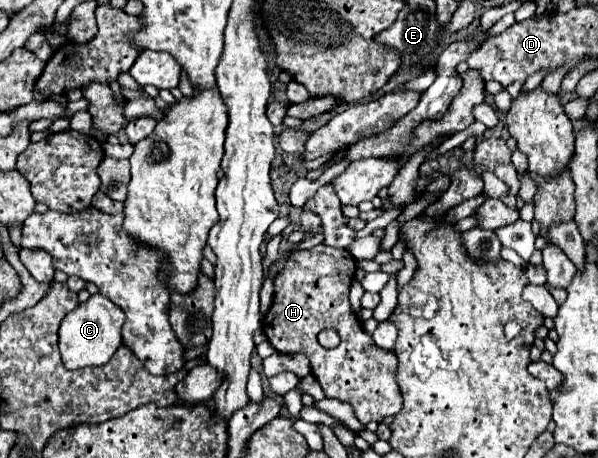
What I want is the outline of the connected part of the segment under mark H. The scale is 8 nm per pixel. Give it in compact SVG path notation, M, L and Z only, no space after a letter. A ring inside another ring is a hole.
M318 244L310 250L302 250L302 252L292 254L288 258L288 262L284 264L282 272L276 274L274 302L262 320L262 330L264 330L266 338L270 340L270 344L278 352L308 356L312 374L320 382L326 398L336 398L340 402L348 402L354 408L354 414L360 420L360 424L368 424L372 420L382 422L386 416L396 416L402 408L402 394L400 394L398 384L396 384L398 360L396 360L394 352L388 352L388 350L374 346L372 336L368 336L360 328L360 320L350 310L348 290L350 290L350 282L354 278L354 272L356 272L356 260L348 250L336 250L336 248ZM324 328L332 328L340 334L340 344L332 350L322 348L316 340L316 336Z

